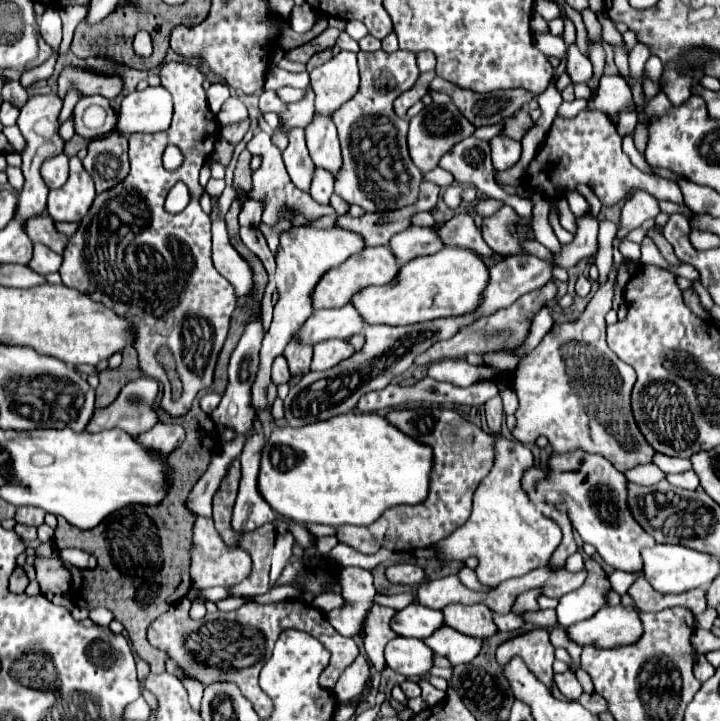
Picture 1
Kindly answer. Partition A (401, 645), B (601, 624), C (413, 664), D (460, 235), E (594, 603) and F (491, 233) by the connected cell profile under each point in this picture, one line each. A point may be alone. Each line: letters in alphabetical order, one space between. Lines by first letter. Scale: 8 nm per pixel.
A C
B
D
E
F

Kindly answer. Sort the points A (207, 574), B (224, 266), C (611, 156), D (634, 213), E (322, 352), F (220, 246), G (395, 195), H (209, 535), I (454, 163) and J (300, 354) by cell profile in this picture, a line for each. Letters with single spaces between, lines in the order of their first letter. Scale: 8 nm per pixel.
A H
B F
C
D
E
G
I
J

